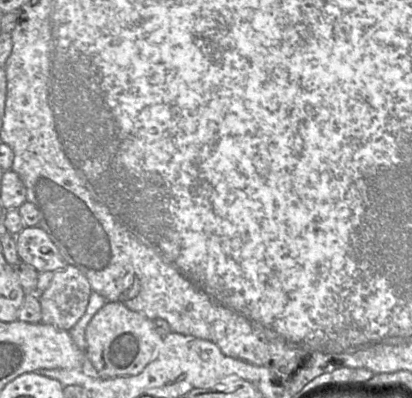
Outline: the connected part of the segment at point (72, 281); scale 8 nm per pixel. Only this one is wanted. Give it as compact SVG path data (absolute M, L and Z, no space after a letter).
M67 265L55 271L48 288L39 296L41 322L69 331L85 313L91 292L88 279L75 266Z

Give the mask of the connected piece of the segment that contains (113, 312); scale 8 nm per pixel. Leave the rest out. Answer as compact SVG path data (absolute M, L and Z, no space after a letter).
M110 301L93 316L86 327L85 338L87 368L100 378L139 374L155 359L163 341L154 329L153 320L120 302Z

